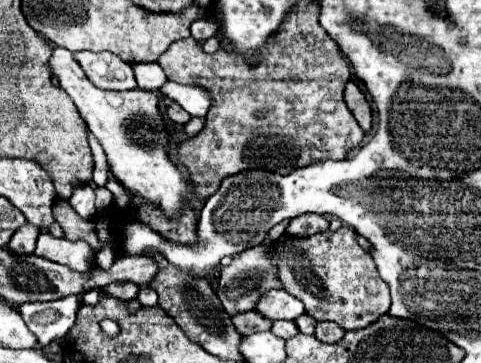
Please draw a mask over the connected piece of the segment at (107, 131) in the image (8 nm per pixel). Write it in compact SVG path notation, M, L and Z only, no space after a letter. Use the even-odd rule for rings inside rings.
M54 48L50 58L50 70L60 80L60 86L74 100L80 116L86 120L90 132L102 144L110 172L118 178L124 188L130 188L144 200L158 204L164 214L180 216L182 204L188 202L188 184L178 172L178 168L168 160L168 138L164 122L158 112L158 98L150 90L126 90L108 92L96 88L74 60L72 52L64 48Z

